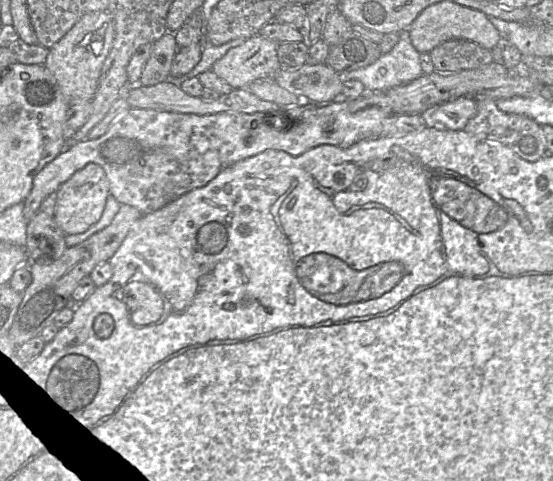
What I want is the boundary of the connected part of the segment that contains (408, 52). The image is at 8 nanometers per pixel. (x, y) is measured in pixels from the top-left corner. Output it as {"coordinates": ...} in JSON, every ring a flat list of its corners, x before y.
{"coordinates":[[409,31,399,32,399,40,391,51,381,54,372,64,340,73,342,81,359,80,365,92,385,91,418,79,424,73,420,54,412,45]]}

